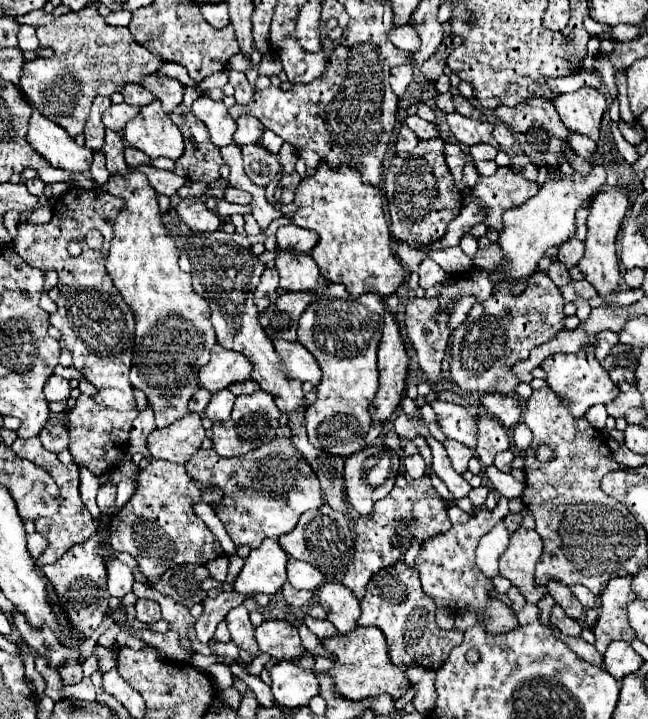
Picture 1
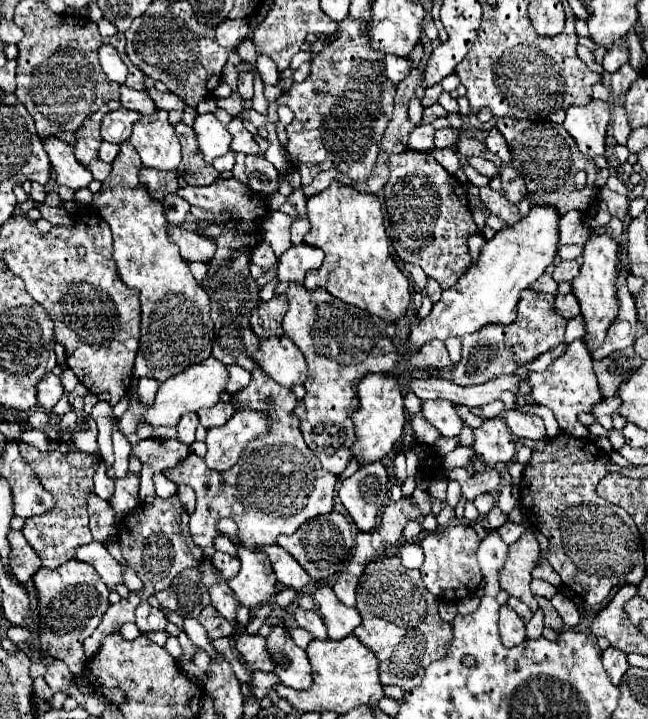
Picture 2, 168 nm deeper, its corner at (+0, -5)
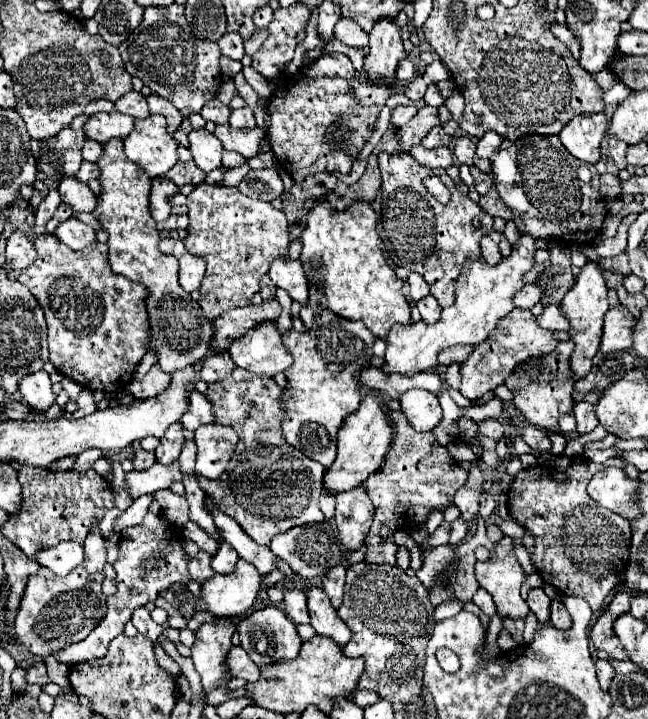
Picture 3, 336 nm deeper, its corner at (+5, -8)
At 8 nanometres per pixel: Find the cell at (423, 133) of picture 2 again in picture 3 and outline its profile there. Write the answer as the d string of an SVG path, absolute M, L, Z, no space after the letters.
M436 126L436 128L432 128L432 130L424 136L424 140L420 142L420 146L424 146L424 148L450 146L450 136L444 132L444 128L442 128L442 126Z

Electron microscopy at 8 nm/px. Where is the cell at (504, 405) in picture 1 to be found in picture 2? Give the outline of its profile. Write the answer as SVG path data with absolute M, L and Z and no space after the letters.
M509 409L509 411L505 411L503 419L505 419L507 427L511 429L511 433L517 437L525 437L525 439L533 439L533 441L539 441L545 437L543 419L535 413Z

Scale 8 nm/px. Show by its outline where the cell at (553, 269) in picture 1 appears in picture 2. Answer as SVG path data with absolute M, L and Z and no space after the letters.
M543 273L537 281L533 281L529 285L529 289L533 289L535 293L551 293L551 295L555 295L557 293L557 283L553 281L553 277L549 273Z

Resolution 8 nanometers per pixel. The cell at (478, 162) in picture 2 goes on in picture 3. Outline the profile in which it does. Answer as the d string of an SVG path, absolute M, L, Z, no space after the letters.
M470 166L470 172L472 172L472 178L474 178L474 182L476 182L476 192L478 192L478 194L486 194L486 192L494 186L492 176L484 174L484 172L478 170L476 166Z

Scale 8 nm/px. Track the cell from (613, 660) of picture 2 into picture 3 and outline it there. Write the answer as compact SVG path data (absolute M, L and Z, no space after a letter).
M596 660L596 670L598 670L598 680L600 680L600 688L608 690L610 682L614 678L614 668L610 664L610 660Z

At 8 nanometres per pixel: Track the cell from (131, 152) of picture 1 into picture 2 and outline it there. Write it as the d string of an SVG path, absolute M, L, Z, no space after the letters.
M141 169L139 173L141 185L149 191L149 195L155 201L163 201L165 195L175 195L177 185L177 173L175 171L157 171L157 169Z

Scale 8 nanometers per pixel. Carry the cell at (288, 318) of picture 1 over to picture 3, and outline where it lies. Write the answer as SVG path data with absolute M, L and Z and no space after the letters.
M278 298L264 300L262 304L248 304L244 308L232 308L224 316L214 320L214 338L212 346L226 348L232 340L244 336L244 332L256 328L256 324L262 322L276 322L276 316L280 316L280 304Z

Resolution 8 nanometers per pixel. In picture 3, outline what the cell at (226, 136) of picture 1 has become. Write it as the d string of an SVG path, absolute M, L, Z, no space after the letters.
M198 128L198 130L192 130L188 138L190 138L190 152L200 170L210 172L214 168L220 168L220 158L224 148L212 132L208 132L206 128Z

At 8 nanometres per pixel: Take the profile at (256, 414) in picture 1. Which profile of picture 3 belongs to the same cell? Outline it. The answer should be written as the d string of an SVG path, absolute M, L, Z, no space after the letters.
M206 424L196 430L196 444L196 474L216 480L226 470L238 444L238 436L236 430L222 424Z

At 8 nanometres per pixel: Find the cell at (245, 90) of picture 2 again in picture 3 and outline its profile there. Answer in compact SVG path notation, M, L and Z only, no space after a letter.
M248 106L244 108L238 108L238 110L232 110L230 114L230 124L234 128L256 128L256 120L254 120L254 114Z

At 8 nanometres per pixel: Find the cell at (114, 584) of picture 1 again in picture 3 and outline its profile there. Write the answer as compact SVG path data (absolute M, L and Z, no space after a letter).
M60 542L58 546L44 550L36 556L36 562L40 566L50 568L54 574L64 576L66 568L74 568L74 564L84 562L84 546L76 542Z

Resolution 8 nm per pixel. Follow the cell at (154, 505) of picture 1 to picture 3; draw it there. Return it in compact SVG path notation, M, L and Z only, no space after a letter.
M146 514L144 522L132 528L126 528L120 532L120 556L114 562L116 568L116 582L118 582L118 592L114 596L108 596L108 612L106 618L90 632L90 636L84 642L72 644L64 650L58 650L54 658L62 664L74 666L84 660L94 660L106 654L106 648L112 638L122 634L124 624L130 620L132 612L146 602L156 600L164 590L168 590L174 582L190 582L192 578L188 576L188 562L190 556L182 548L182 534L176 532L174 526L162 516L162 514Z

